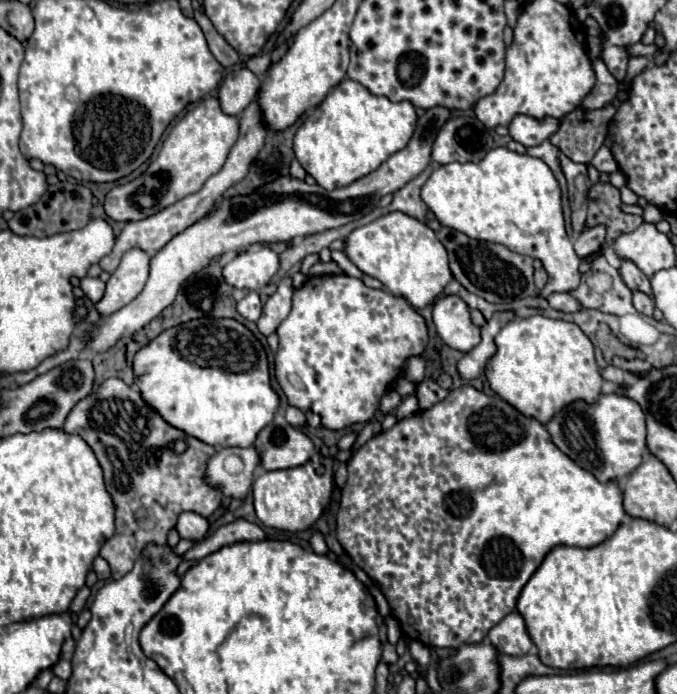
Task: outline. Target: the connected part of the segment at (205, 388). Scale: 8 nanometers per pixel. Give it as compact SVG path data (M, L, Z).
M198 318L164 330L136 354L134 370L148 370L136 376L136 384L140 386L142 398L158 410L166 422L210 446L252 446L258 432L274 420L280 404L270 384L264 346L244 324L230 318Z

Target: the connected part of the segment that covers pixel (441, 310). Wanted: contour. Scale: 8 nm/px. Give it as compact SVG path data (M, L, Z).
M440 296L434 302L434 326L442 342L458 352L480 344L480 328L470 320L470 308L458 296Z

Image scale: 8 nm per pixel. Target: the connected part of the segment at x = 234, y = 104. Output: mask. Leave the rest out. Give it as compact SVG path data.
M246 66L230 72L224 78L218 94L222 110L230 116L240 116L240 112L258 94L258 88L260 88L260 78L256 76L256 82L254 82L254 72L250 72Z

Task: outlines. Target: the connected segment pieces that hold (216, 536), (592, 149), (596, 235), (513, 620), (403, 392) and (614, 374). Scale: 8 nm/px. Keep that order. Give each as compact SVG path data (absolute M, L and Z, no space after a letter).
M236 520L232 524L226 524L226 526L220 526L212 536L208 536L206 540L198 542L194 548L190 548L185 554L183 554L183 560L200 560L200 558L206 558L208 554L224 548L224 546L230 546L230 544L236 544L236 542L256 542L256 540L264 540L264 532L260 526L248 522L248 520Z
M576 108L562 118L560 128L550 136L550 142L558 146L570 160L590 164L592 156L606 140L608 122L612 116L614 108L602 108L594 112L582 112Z
M596 224L592 228L586 228L574 240L574 250L578 256L588 256L588 254L596 252L604 240L606 240L606 228L604 228L604 224Z
M512 612L500 624L496 624L496 628L490 630L488 640L500 652L512 654L512 656L524 656L532 648L530 634L526 630L526 624L520 612Z
M398 376L393 383L393 389L401 396L409 396L415 393L416 384Z
M616 366L604 368L604 370L602 370L602 378L604 378L604 380L610 380L610 382L614 382L614 384L618 384L618 386L626 386L624 370L620 370L620 368L616 368Z

